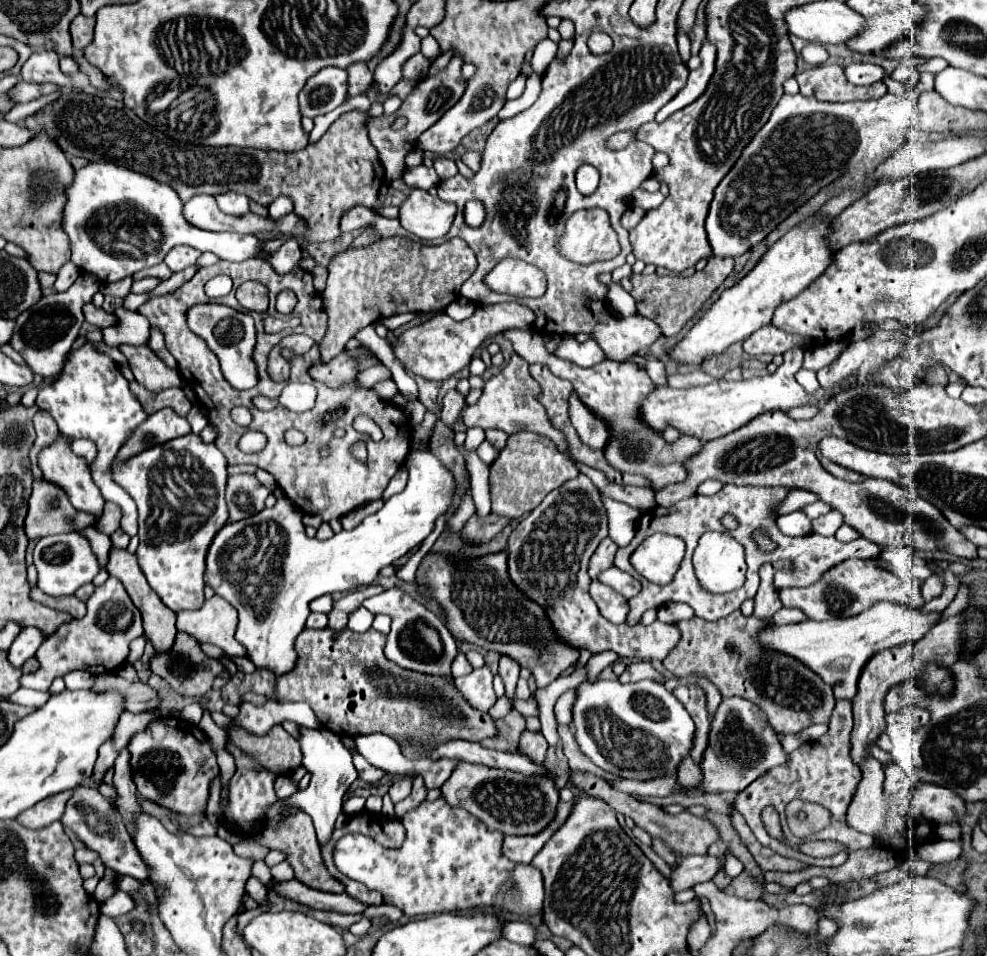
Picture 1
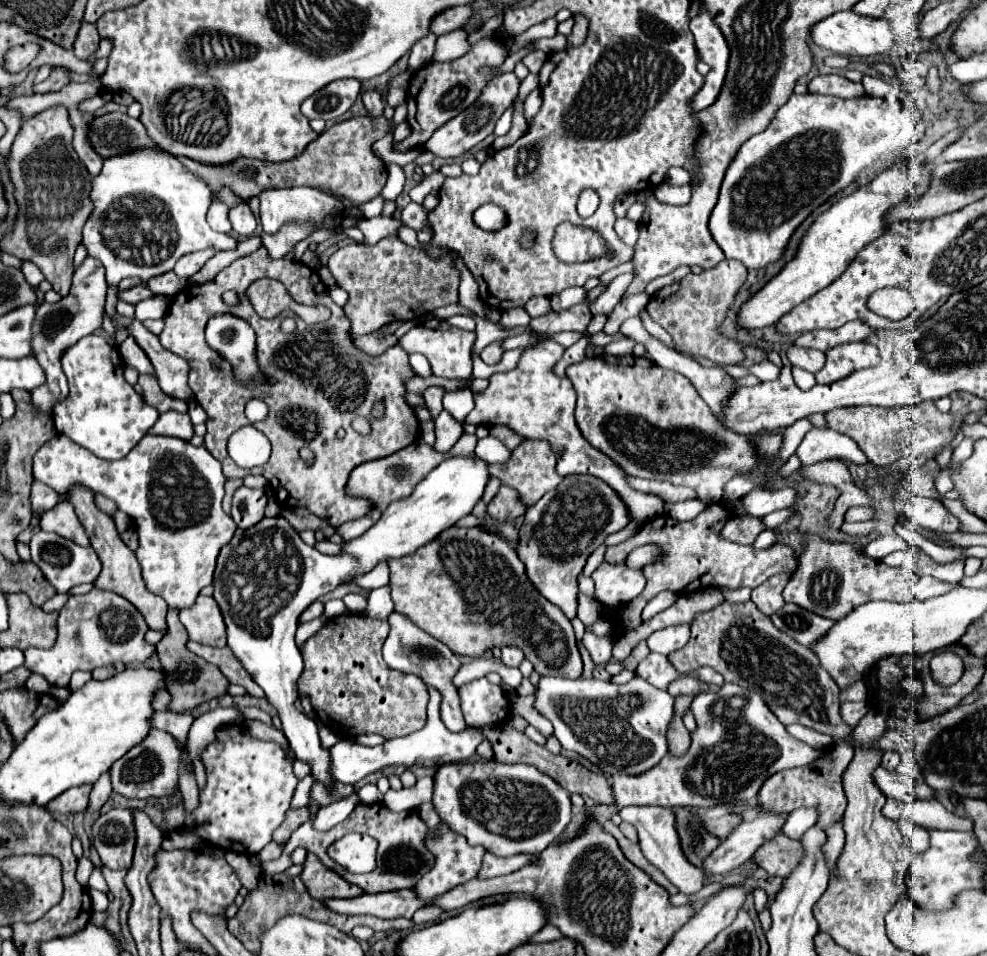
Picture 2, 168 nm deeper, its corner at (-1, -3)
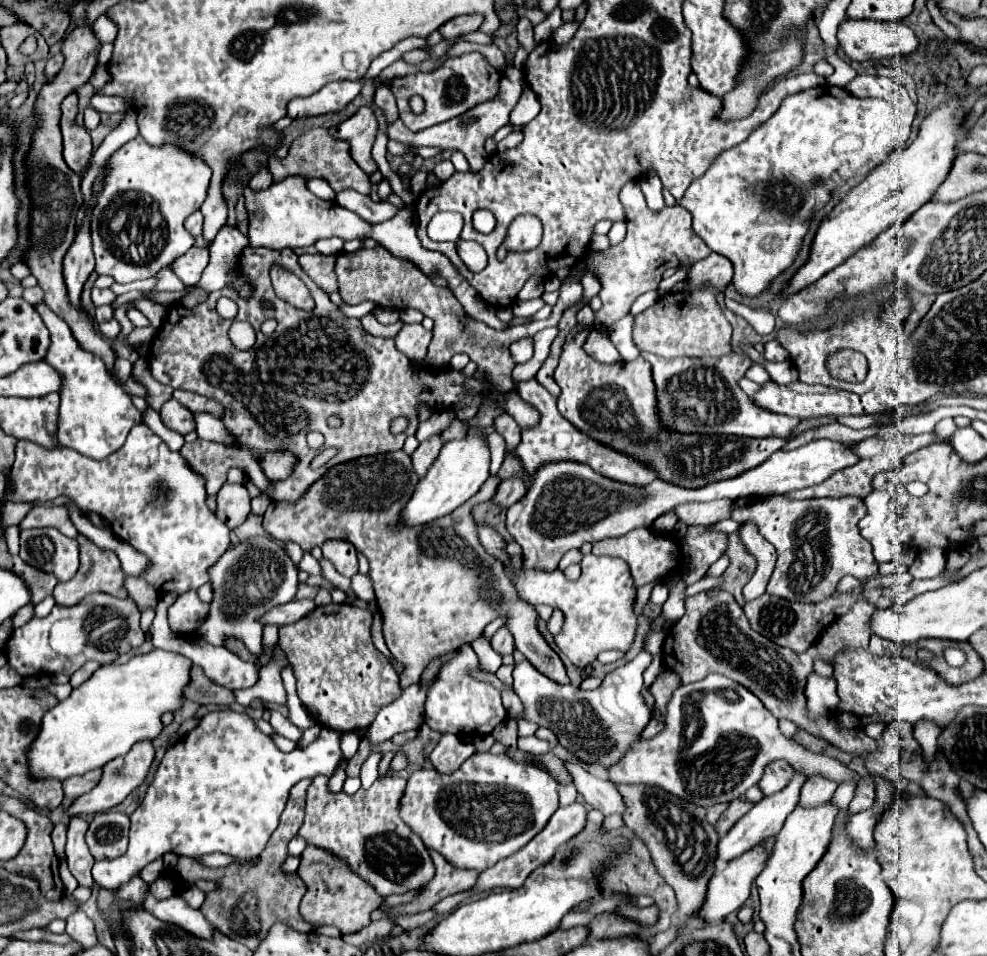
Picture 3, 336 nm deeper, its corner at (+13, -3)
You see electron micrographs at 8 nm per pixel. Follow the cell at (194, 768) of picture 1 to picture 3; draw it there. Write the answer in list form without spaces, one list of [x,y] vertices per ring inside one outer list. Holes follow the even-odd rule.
[[[141,742],[141,744],[135,744],[129,754],[117,756],[117,760],[109,760],[109,764],[105,764],[105,768],[101,768],[103,774],[101,774],[99,784],[91,792],[77,798],[69,806],[69,814],[79,814],[79,816],[81,814],[97,814],[97,812],[105,812],[105,810],[111,810],[117,804],[121,804],[137,786],[141,786],[145,782],[151,760],[153,760],[153,754],[155,754],[153,744],[151,742]]]

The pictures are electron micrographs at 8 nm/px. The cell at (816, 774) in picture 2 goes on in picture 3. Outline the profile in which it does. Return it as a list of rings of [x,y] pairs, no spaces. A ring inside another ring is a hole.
[[[777,760],[773,764],[769,764],[765,768],[765,774],[763,778],[759,780],[759,788],[763,792],[763,796],[771,796],[771,794],[777,794],[781,792],[789,780],[793,780],[793,766],[787,764],[785,760]]]

